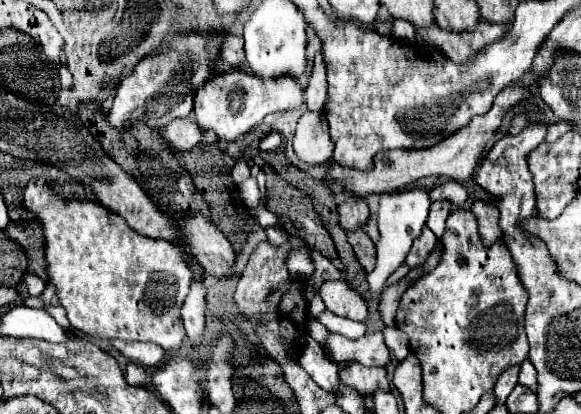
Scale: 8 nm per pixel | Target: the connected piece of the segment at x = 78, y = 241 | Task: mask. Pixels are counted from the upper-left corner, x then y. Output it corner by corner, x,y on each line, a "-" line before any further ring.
33,178
23,192
25,206
39,218
45,232
47,272
57,288
61,306
67,310
71,328
99,340
139,340
155,342
165,350
179,350
185,340
181,322
181,306
191,286
191,270
171,242
137,234
127,222
93,202
63,202
53,194
47,180

